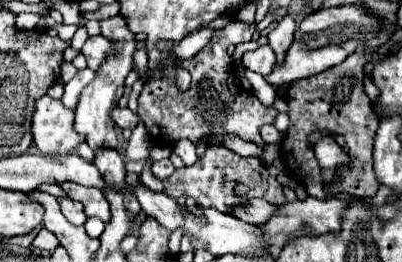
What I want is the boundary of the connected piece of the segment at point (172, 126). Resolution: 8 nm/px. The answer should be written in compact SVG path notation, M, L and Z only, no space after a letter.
M230 18L230 22L224 28L216 30L212 40L196 56L192 56L190 60L176 58L176 66L182 66L192 74L192 86L188 92L178 92L174 84L174 74L168 70L168 66L164 70L150 72L138 98L138 116L142 118L152 142L172 146L174 142L188 138L198 144L198 140L204 136L216 136L210 144L222 144L218 136L222 136L224 132L232 132L242 140L254 142L258 146L264 144L264 140L260 138L260 126L272 124L278 112L272 106L260 104L258 98L252 96L248 90L236 86L236 74L232 68L232 58L228 54L230 44L252 40L254 30L254 22L246 24L238 18Z

